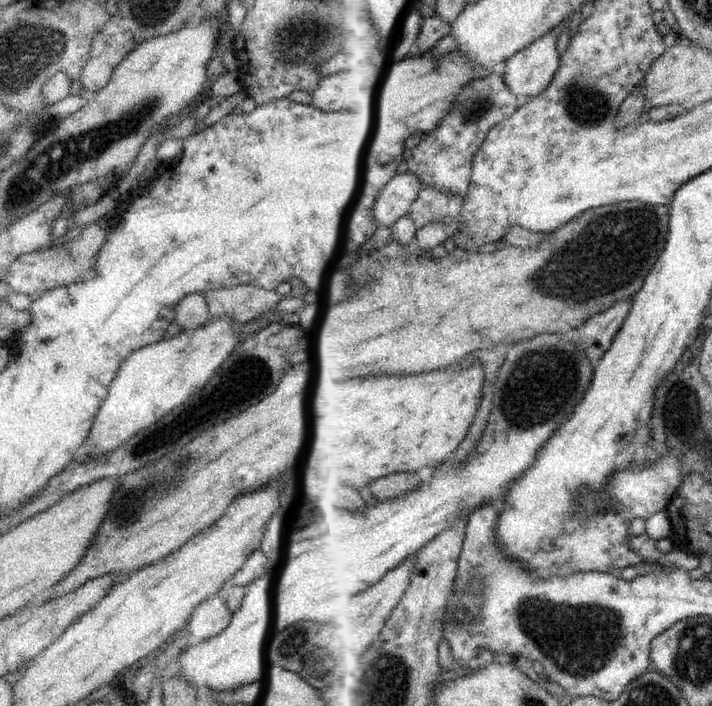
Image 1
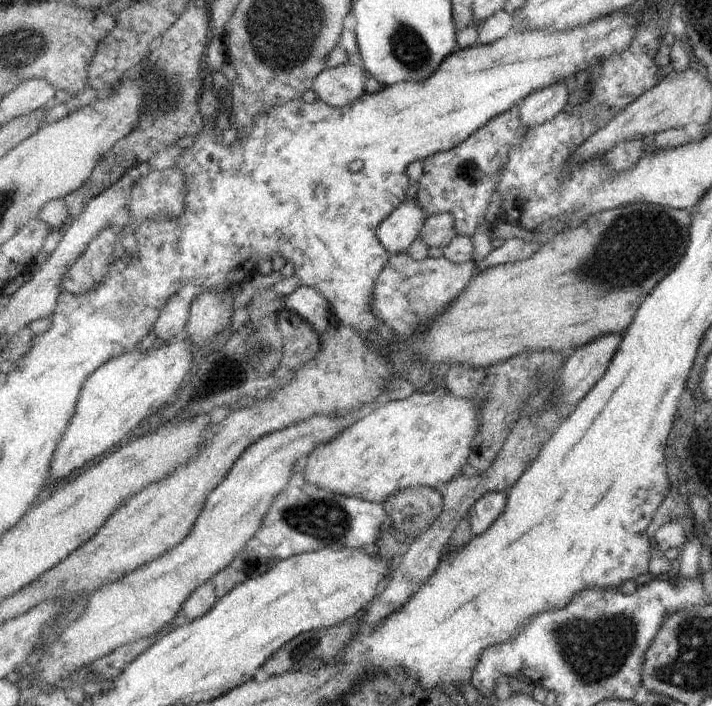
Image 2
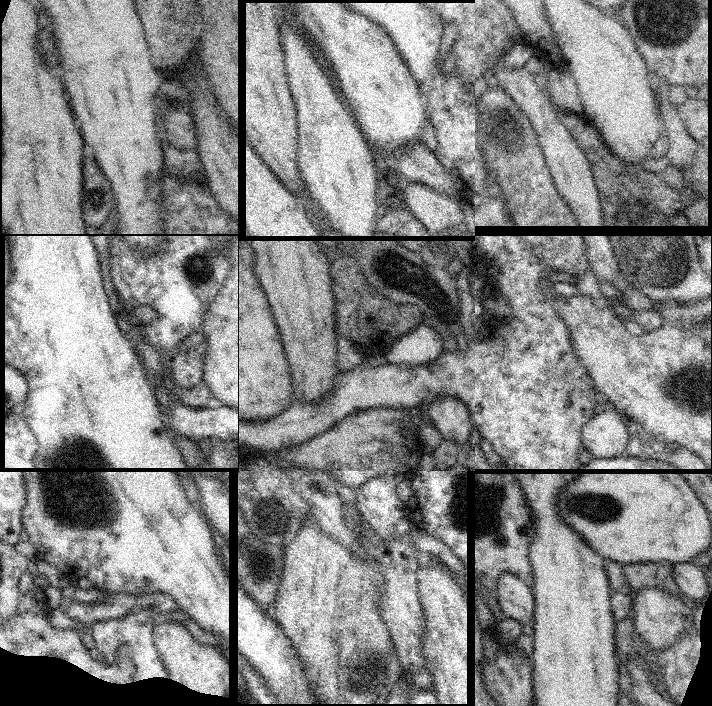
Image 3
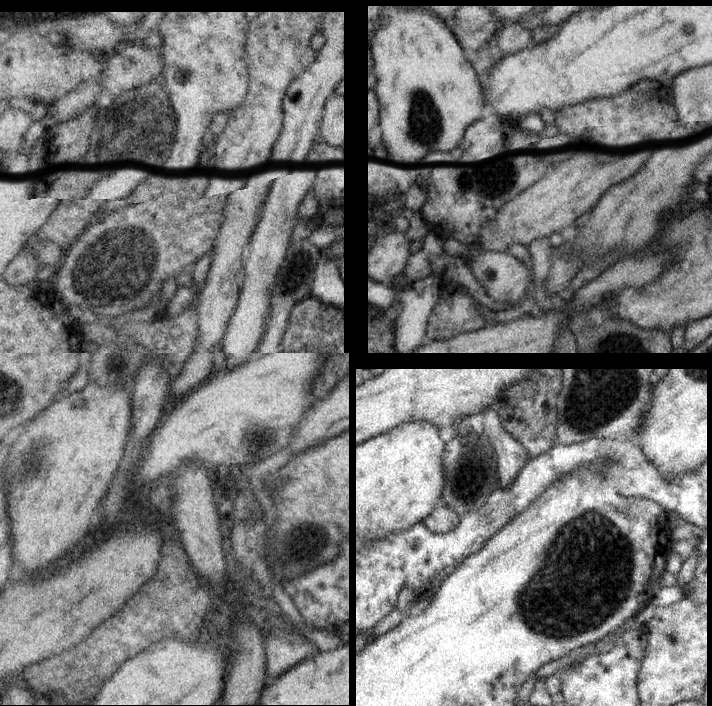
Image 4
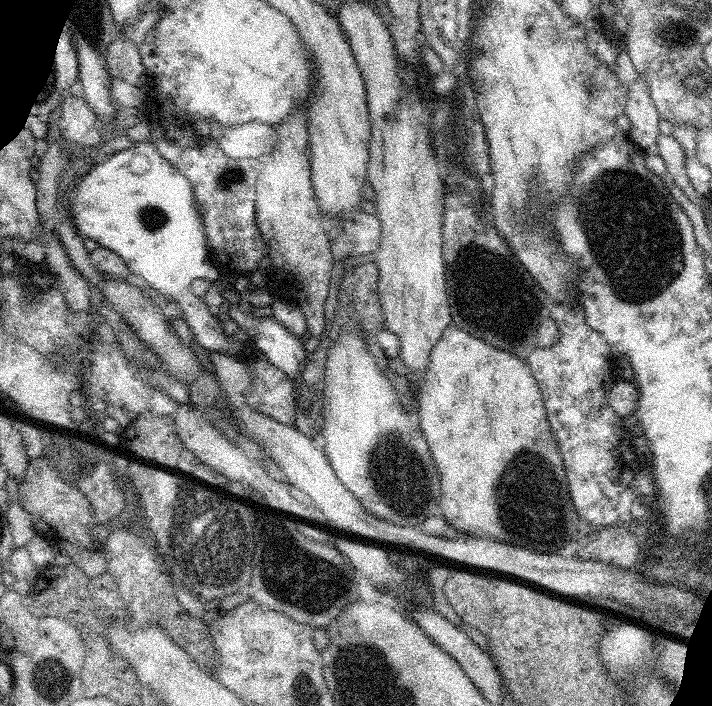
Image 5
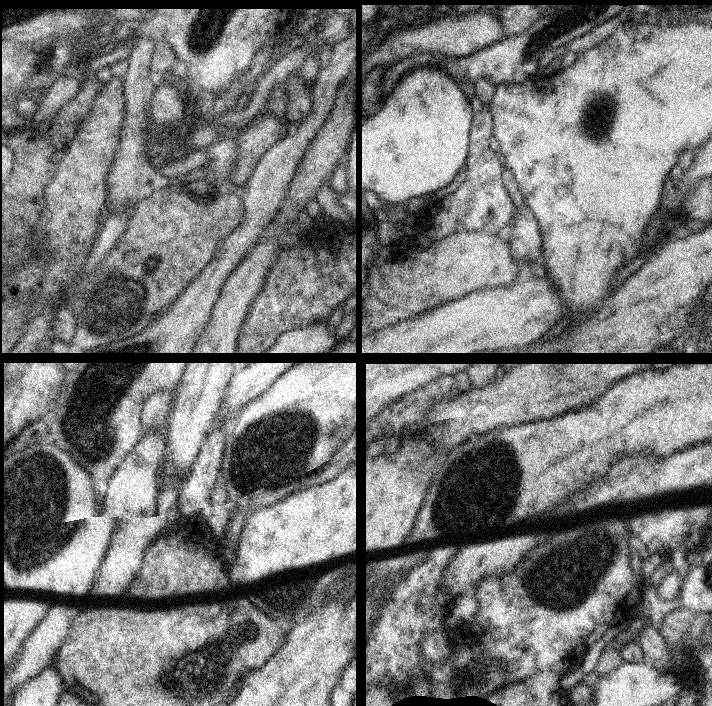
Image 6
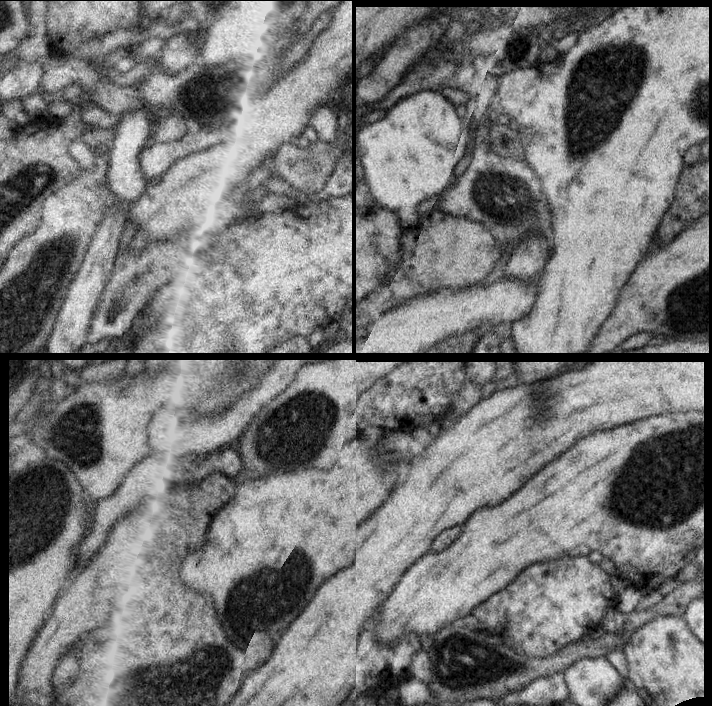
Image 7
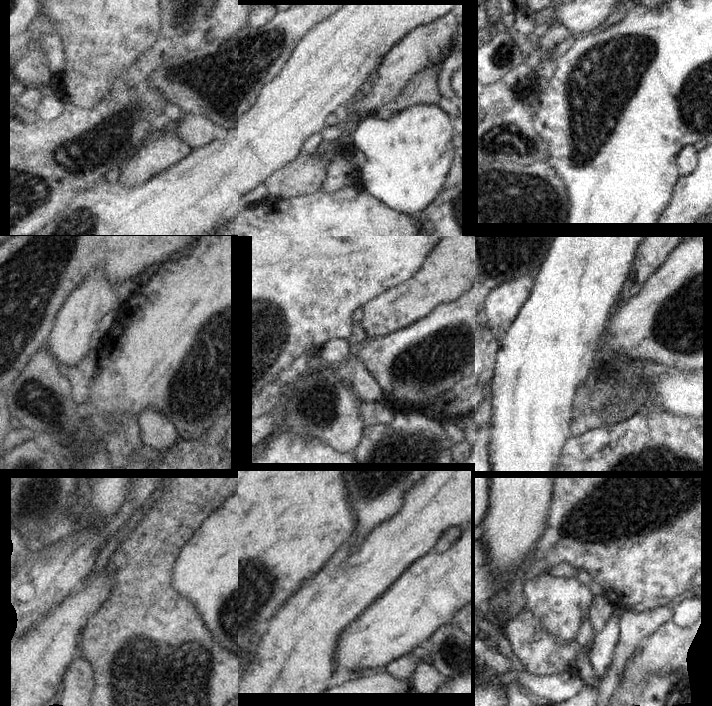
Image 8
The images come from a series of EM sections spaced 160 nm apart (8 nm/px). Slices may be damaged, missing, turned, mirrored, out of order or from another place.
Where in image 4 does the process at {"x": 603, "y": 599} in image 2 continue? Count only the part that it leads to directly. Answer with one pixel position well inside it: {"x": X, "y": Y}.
{"x": 605, "y": 689}

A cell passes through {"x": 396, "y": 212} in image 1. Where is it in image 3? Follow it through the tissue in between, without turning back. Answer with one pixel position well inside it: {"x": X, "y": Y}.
{"x": 448, "y": 416}

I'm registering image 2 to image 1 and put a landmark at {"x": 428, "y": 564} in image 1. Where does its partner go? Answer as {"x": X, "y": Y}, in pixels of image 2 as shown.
{"x": 441, "y": 572}

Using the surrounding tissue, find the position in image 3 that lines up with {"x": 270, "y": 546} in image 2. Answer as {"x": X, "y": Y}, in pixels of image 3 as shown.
{"x": 203, "y": 206}

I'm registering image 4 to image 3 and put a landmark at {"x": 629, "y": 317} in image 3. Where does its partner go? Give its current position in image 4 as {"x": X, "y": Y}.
{"x": 209, "y": 133}

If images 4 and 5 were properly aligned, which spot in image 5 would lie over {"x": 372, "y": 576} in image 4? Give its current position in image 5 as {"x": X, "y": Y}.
{"x": 560, "y": 423}

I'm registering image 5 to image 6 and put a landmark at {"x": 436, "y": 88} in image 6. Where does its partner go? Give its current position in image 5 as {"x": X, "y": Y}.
{"x": 120, "y": 190}

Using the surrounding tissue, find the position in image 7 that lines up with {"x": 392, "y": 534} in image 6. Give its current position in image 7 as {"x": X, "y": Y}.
{"x": 368, "y": 500}

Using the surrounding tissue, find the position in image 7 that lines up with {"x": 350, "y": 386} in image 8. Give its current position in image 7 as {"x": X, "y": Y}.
{"x": 340, "y": 406}

